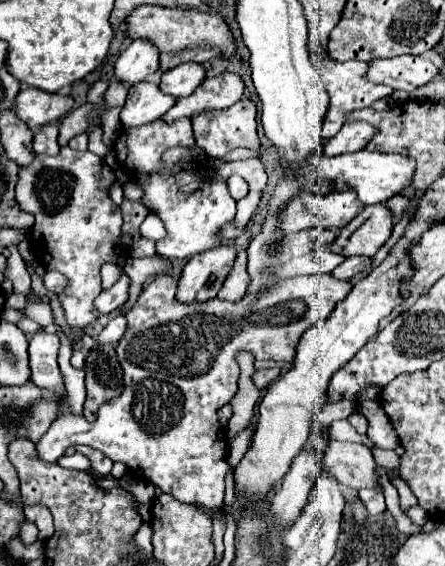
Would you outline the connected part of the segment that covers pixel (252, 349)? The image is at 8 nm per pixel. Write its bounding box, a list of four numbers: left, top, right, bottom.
[36,274,352,512]

